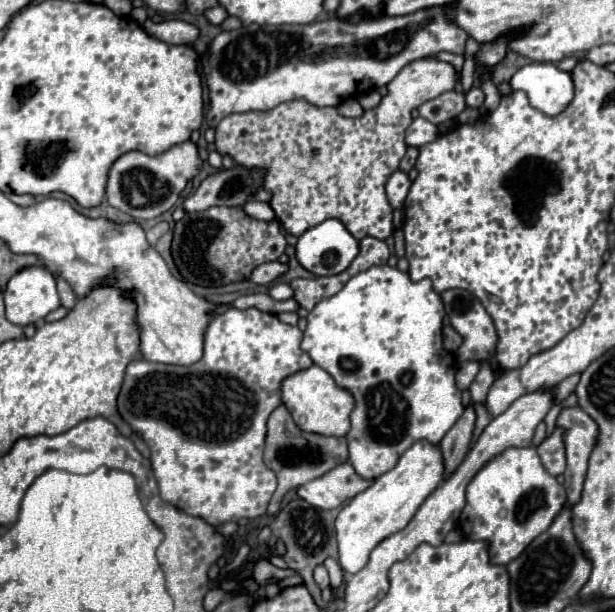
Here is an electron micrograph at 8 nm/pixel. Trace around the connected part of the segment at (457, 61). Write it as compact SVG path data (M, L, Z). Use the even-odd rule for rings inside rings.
M441 52L435 56L436 59L440 61L445 61L454 66L458 75L460 76L460 72L462 72L463 64L464 64L464 56L456 55L448 52Z

